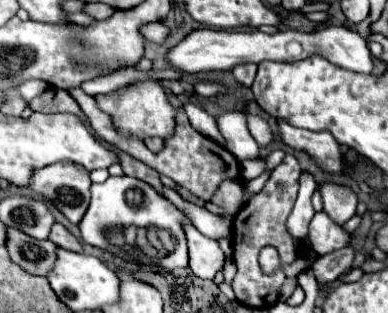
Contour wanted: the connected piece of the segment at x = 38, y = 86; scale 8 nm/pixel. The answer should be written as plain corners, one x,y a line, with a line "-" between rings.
28,79
28,81
24,81
24,83
18,85
18,91
20,91
20,95
22,95
26,101
38,97
40,93
44,93
44,89
48,88
50,88
50,85
48,85
46,81
38,81
38,79

